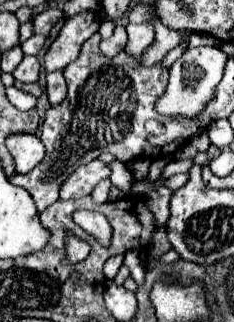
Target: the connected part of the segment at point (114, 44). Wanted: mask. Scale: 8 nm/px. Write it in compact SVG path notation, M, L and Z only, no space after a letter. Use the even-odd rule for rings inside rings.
M117 23L113 35L105 41L101 41L101 51L107 55L107 57L115 57L117 53L121 53L125 49L125 43L127 43L127 31L123 25Z

